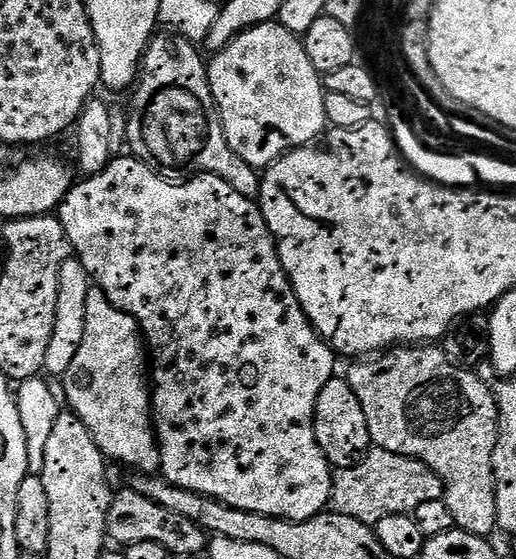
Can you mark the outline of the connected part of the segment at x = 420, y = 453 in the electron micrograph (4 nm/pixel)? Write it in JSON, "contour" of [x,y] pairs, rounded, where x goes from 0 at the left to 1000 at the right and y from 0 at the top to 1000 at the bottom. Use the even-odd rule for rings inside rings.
{"contour":[[[833,614],[798,617],[793,621],[766,621],[754,628],[742,628],[715,642],[694,642],[674,669],[674,680],[682,699],[690,699],[690,714],[698,714],[698,728],[705,728],[705,750],[713,750],[713,771],[719,791],[731,801],[744,807],[760,807],[767,814],[791,814],[798,821],[814,821],[829,835],[845,843],[857,859],[857,878],[864,903],[876,914],[882,946],[897,946],[903,953],[913,953],[924,961],[948,962],[950,952],[965,946],[961,928],[961,871],[957,869],[957,837],[953,835],[953,814],[961,807],[965,791],[965,717],[957,710],[957,698],[948,687],[940,689],[924,673],[921,662],[895,660],[876,642],[868,642],[864,630],[855,621],[843,621]]]}

